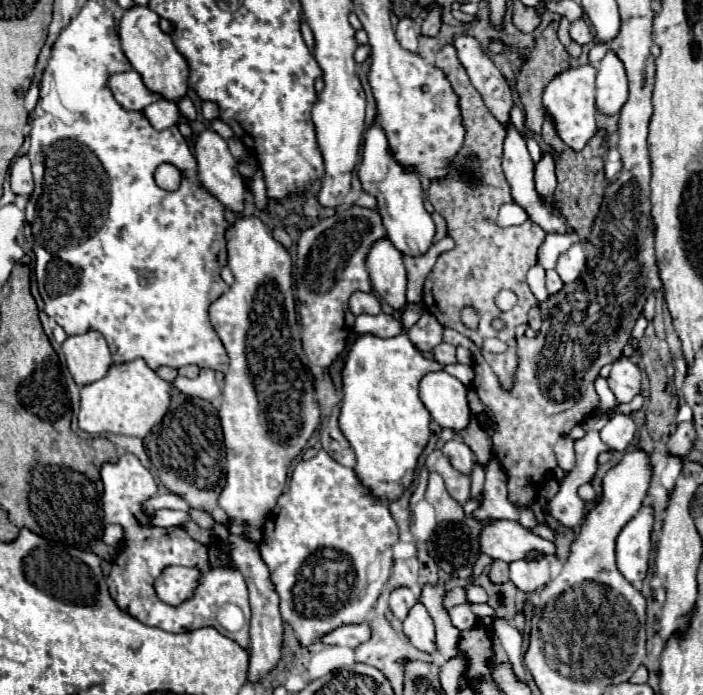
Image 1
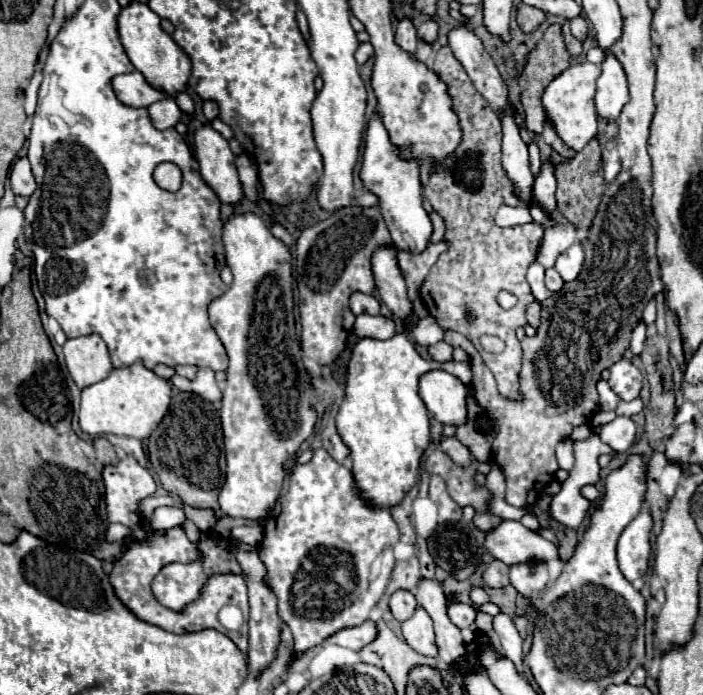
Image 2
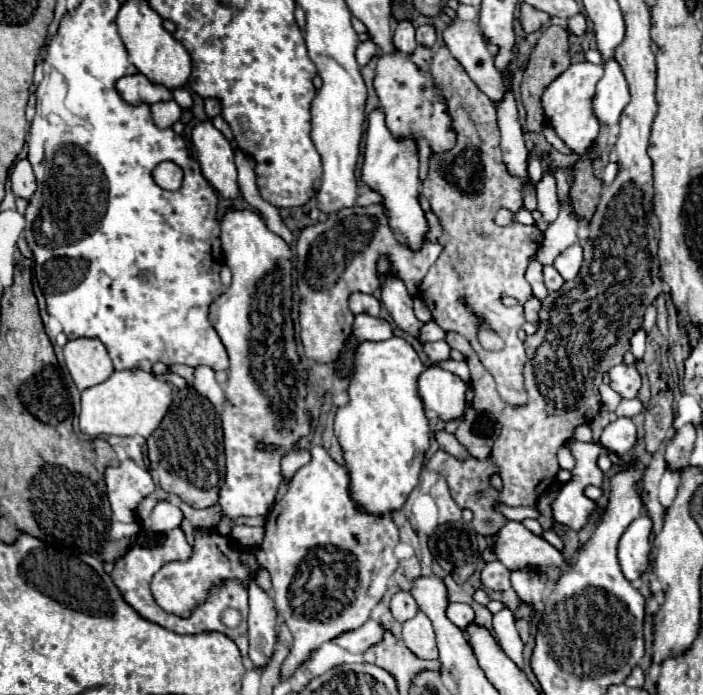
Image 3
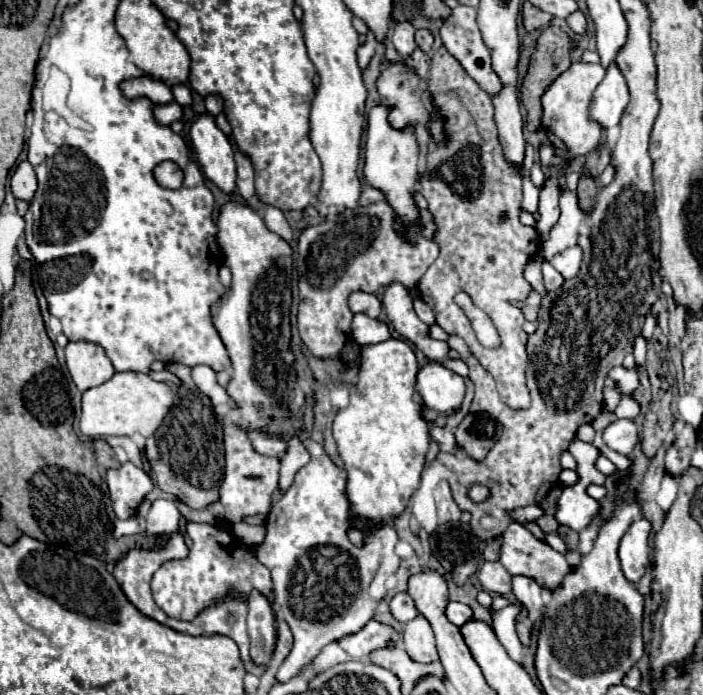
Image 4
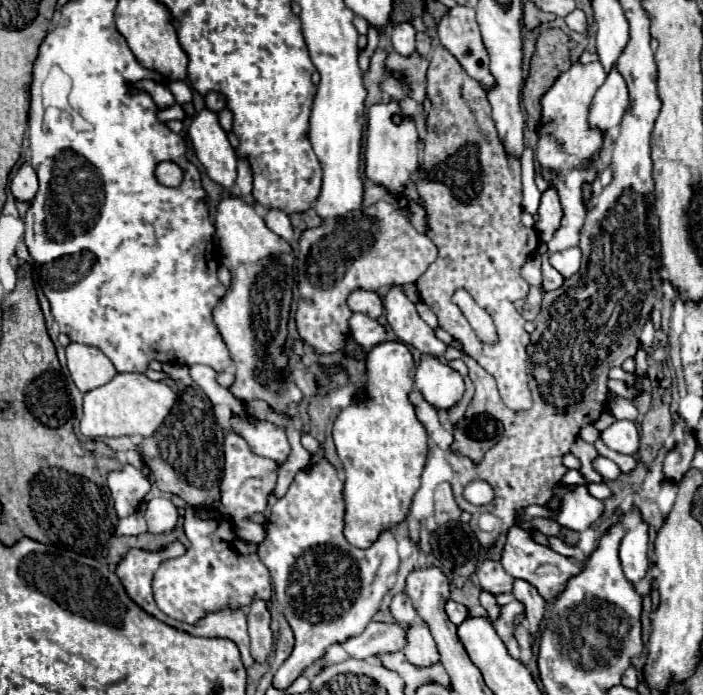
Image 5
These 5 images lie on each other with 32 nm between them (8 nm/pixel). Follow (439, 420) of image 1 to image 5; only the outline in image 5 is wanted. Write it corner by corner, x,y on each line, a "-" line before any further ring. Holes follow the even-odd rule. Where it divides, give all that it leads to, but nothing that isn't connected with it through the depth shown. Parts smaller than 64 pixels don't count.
422,356
414,374
414,388
436,410
450,410
464,396
462,376
434,356

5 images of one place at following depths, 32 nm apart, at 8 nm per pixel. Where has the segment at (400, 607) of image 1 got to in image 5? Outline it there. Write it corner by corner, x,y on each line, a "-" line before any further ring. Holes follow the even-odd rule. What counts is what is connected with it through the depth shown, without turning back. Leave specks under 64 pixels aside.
396,594
390,602
390,612
400,624
408,624
416,620
416,610
412,608
412,600
408,600
408,594

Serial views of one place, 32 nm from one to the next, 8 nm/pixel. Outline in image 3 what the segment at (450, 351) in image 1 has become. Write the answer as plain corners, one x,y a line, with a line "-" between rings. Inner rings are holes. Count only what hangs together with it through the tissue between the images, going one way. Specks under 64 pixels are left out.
440,340
440,342
426,342
422,346
424,346
424,352
428,354
428,358
432,362
442,362
442,360
450,358
450,350
452,348
444,340

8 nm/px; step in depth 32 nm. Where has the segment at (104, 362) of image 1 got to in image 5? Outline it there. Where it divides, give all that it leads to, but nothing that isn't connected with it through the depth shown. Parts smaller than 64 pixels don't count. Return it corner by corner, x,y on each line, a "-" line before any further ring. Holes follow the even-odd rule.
68,344
65,348
68,358
68,370
80,392
94,390
116,376
114,364
100,352
100,348
92,348
88,344

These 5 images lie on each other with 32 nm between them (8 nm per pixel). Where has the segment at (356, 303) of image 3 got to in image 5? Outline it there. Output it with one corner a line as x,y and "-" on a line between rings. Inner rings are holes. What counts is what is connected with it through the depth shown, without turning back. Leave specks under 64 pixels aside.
354,290
348,296
348,308
352,312
362,312
370,318
378,318
382,314
382,300
376,292
366,292
366,290

